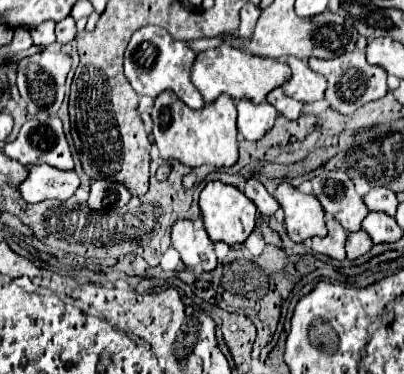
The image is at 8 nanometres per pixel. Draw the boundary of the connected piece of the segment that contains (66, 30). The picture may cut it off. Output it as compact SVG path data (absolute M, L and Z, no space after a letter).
M71 16L56 24L56 42L58 44L68 44L70 40L76 38L76 34L78 34L76 32L76 22Z

